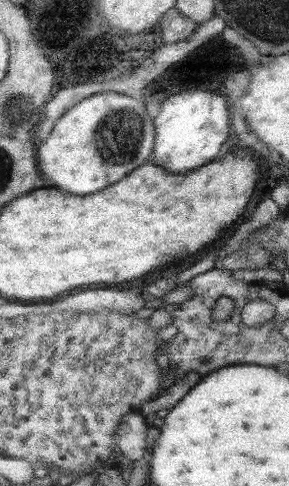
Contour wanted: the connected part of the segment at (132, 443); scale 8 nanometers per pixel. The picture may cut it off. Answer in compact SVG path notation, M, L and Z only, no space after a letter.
M140 413L130 414L121 423L121 430L118 435L118 448L123 452L123 458L128 461L142 460L150 455L150 450L154 448L148 438L150 432L149 425L146 424L146 417Z

